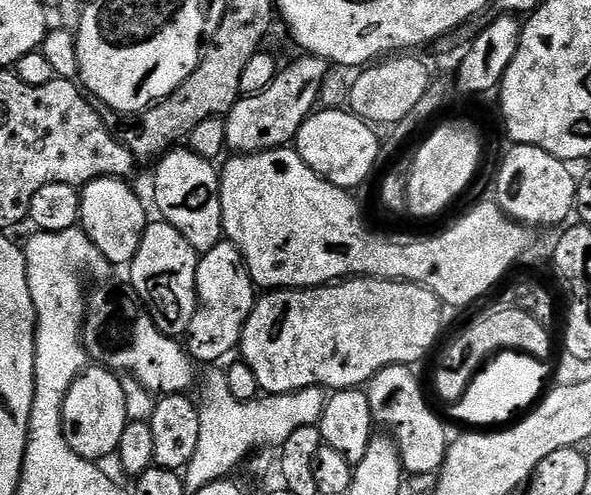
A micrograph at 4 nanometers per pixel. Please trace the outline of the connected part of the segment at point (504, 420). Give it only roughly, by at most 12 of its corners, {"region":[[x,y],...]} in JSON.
{"region":[[499,347],[475,369],[455,415],[508,424],[546,390],[551,355]]}

